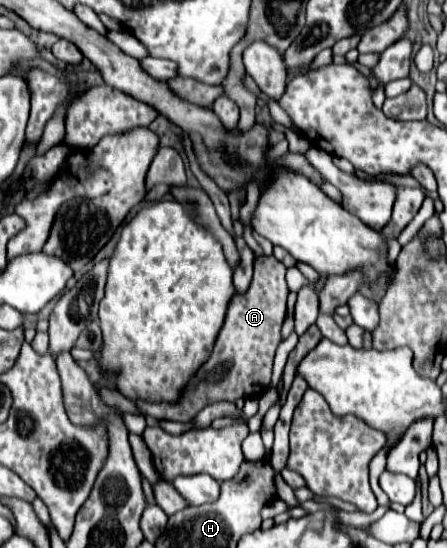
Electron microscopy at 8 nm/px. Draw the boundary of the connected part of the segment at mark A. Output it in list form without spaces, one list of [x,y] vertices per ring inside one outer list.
[[[254,255],[254,277],[244,293],[234,293],[228,305],[226,321],[216,339],[210,359],[198,369],[190,385],[186,385],[180,403],[146,403],[136,401],[142,413],[156,419],[170,421],[192,421],[206,405],[218,401],[236,401],[246,397],[262,395],[272,377],[272,359],[276,347],[282,341],[280,329],[286,317],[288,285],[284,279],[286,267],[268,255]]]

